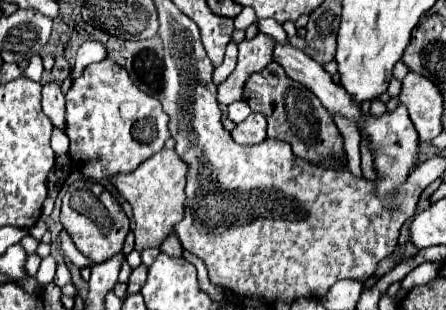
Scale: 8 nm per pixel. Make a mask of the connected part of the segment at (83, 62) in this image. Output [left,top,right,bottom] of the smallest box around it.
[71,40,107,78]

